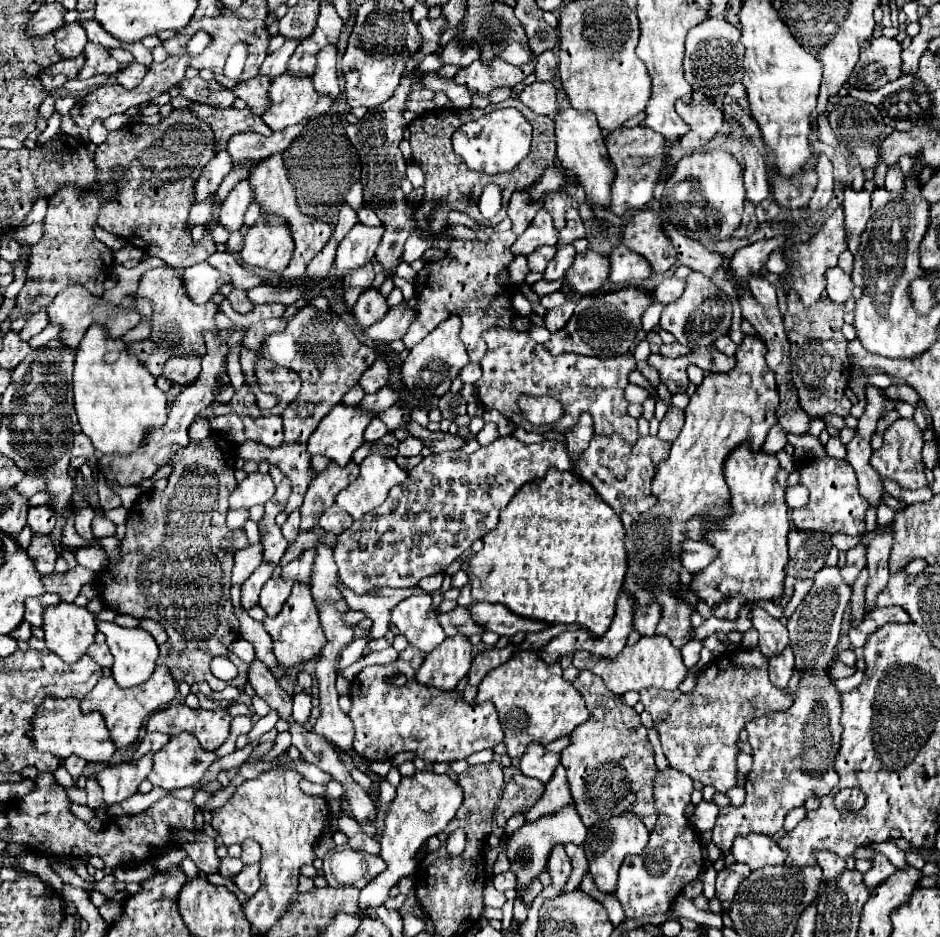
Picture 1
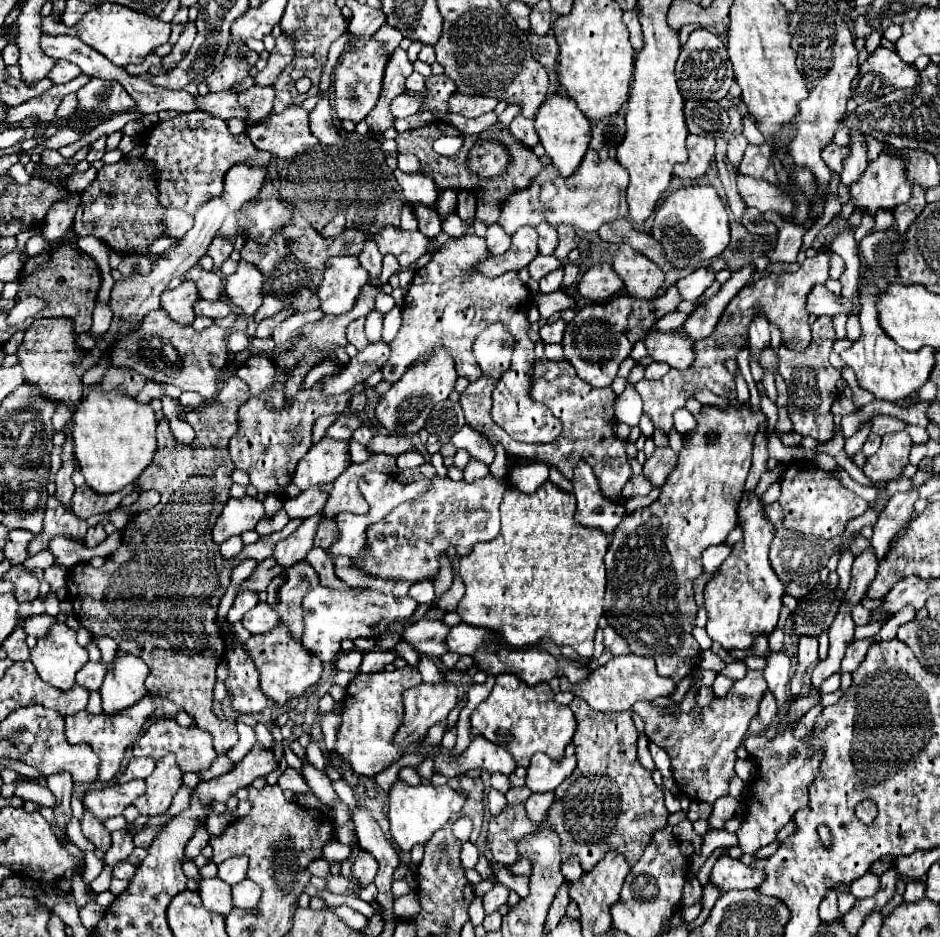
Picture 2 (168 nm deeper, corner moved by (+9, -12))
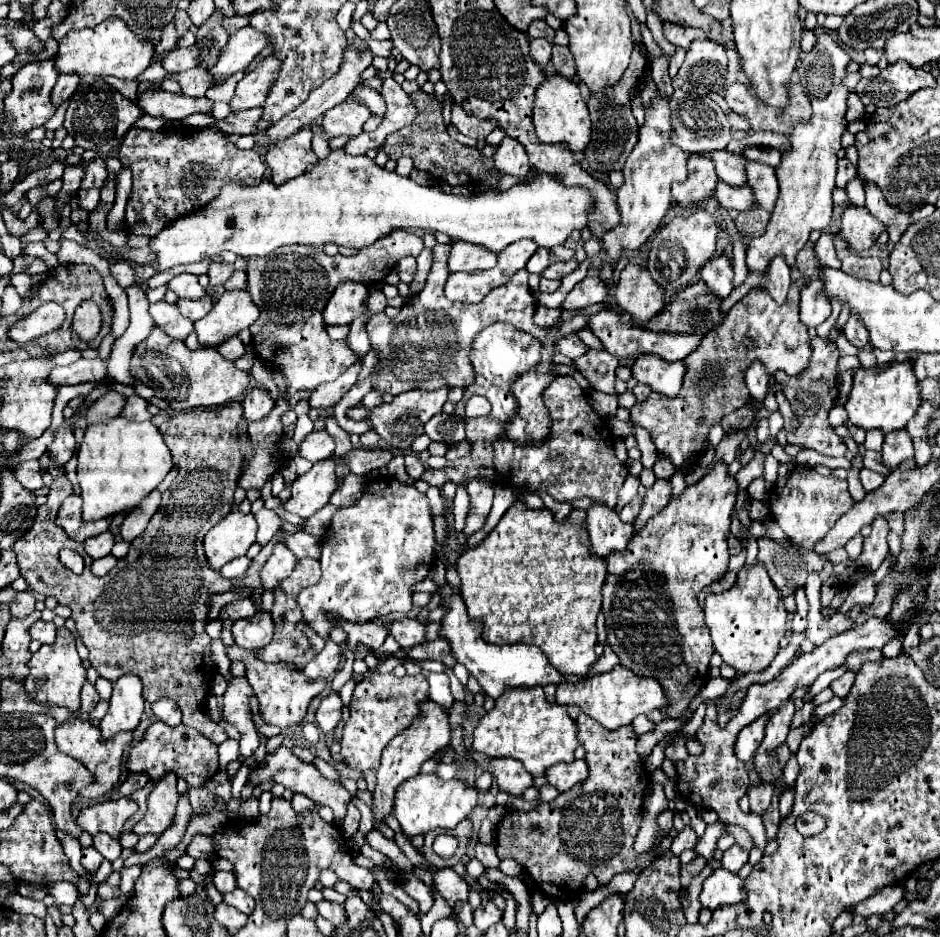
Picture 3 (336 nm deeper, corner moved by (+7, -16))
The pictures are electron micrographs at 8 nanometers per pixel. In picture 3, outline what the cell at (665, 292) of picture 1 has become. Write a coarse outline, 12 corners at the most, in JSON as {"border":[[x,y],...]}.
{"border":[[725,256],[709,260],[699,276],[725,298],[733,290],[733,264]]}

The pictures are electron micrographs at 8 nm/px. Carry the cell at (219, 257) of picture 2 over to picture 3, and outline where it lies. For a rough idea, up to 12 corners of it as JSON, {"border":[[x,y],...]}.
{"border":[[215,262],[209,266],[211,286],[223,286],[233,274],[233,264]]}

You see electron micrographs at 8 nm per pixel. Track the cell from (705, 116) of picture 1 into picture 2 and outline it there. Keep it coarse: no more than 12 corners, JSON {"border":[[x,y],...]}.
{"border":[[687,138],[687,164],[673,174],[701,178],[713,162],[715,140]]}

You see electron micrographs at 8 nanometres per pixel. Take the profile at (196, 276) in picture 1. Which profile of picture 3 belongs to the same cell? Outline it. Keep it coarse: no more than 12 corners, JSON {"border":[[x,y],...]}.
{"border":[[159,300],[149,306],[155,326],[175,340],[193,332],[177,304]]}

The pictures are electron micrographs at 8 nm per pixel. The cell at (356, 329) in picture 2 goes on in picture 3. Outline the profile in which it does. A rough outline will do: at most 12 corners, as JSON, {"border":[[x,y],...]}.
{"border":[[391,232],[353,256],[287,246],[247,260],[261,310],[253,348],[287,398],[359,360],[329,340],[321,296],[383,280],[421,236]]}

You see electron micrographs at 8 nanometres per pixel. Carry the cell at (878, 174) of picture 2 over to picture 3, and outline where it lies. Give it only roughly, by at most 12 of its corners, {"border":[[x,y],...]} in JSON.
{"border":[[847,204],[841,234],[867,250],[885,232],[865,206]]}

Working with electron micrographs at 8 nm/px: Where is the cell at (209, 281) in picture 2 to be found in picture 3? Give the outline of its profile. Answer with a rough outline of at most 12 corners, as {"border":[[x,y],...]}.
{"border":[[179,274],[169,284],[179,298],[199,300],[209,292],[195,274]]}

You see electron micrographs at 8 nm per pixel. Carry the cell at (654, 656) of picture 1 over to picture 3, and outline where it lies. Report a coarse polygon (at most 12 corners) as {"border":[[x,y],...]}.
{"border":[[617,664],[557,686],[605,728],[667,704],[665,688]]}

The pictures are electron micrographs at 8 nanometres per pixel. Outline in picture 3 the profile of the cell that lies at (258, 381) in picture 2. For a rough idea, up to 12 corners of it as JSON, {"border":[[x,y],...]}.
{"border":[[249,388],[243,396],[243,418],[261,420],[273,408],[271,392]]}

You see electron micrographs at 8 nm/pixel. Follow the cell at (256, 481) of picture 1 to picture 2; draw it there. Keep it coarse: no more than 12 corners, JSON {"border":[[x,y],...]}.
{"border":[[251,496],[231,498],[213,526],[213,542],[255,530],[265,508]]}

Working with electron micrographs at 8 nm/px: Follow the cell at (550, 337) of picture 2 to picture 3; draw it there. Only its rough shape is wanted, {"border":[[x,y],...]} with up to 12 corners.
{"border":[[575,334],[557,338],[555,350],[567,358],[587,352]]}

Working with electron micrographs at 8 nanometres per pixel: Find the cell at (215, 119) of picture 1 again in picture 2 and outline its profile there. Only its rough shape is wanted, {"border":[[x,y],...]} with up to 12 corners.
{"border":[[189,112],[141,136],[157,200],[185,214],[235,164],[271,156],[227,122]]}

